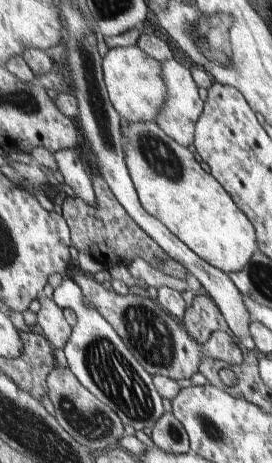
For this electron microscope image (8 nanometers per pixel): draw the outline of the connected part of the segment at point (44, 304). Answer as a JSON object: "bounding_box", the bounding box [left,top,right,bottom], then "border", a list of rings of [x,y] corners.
{"bounding_box":[36,295,73,348],"border":[[[41,295],[39,298],[40,310],[36,320],[42,328],[44,335],[54,348],[67,347],[67,341],[73,335],[73,326],[67,321],[64,309],[61,309],[53,298]]]}

